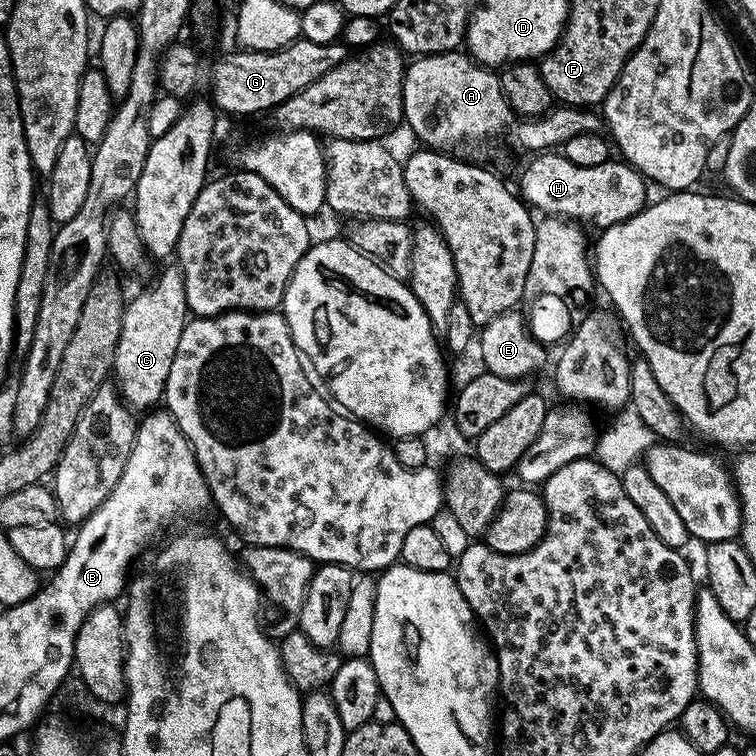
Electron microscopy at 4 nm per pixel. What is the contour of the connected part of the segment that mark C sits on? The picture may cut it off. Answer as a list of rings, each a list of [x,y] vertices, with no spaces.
[[[176,266],[166,269],[149,288],[127,301],[111,375],[129,408],[152,410],[163,401],[166,378],[170,378],[170,362],[174,362],[178,338],[182,338],[182,330],[189,319],[184,276]]]

